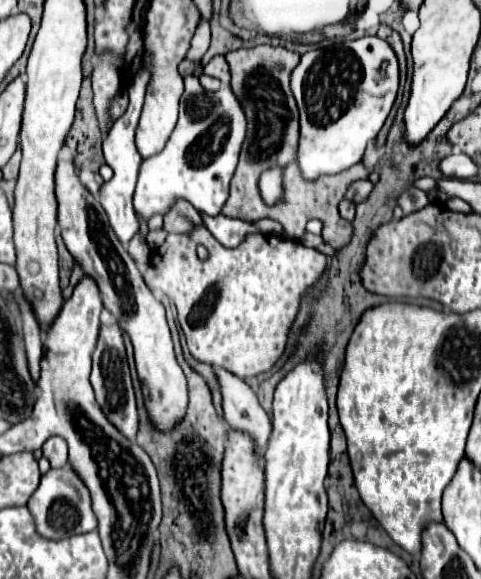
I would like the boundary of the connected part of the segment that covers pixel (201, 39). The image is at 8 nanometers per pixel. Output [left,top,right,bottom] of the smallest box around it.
[186,20,210,60]

